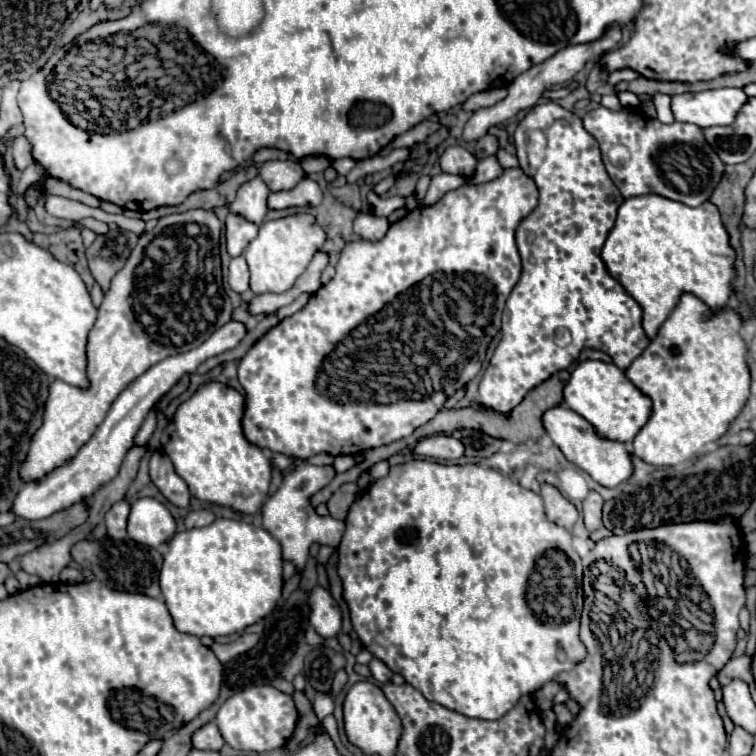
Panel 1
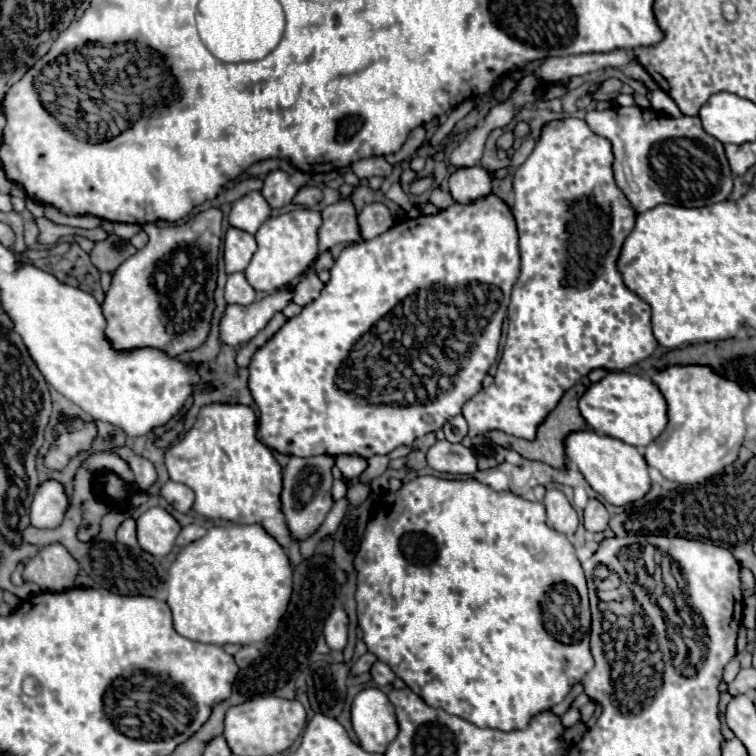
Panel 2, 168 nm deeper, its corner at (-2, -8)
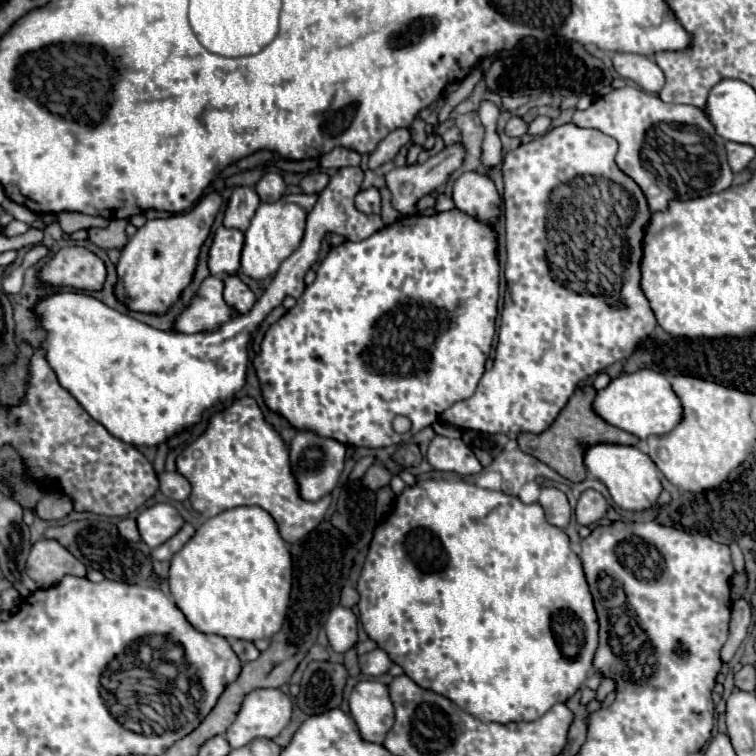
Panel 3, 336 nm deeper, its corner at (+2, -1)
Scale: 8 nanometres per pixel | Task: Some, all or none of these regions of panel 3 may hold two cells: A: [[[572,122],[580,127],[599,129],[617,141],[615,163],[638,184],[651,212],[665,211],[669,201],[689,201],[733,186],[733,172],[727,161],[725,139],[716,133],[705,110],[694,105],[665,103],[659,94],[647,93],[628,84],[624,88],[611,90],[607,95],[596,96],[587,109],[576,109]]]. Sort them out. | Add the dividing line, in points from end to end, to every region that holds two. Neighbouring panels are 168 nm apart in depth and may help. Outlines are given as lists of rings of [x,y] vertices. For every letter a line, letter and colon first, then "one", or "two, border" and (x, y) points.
A: one

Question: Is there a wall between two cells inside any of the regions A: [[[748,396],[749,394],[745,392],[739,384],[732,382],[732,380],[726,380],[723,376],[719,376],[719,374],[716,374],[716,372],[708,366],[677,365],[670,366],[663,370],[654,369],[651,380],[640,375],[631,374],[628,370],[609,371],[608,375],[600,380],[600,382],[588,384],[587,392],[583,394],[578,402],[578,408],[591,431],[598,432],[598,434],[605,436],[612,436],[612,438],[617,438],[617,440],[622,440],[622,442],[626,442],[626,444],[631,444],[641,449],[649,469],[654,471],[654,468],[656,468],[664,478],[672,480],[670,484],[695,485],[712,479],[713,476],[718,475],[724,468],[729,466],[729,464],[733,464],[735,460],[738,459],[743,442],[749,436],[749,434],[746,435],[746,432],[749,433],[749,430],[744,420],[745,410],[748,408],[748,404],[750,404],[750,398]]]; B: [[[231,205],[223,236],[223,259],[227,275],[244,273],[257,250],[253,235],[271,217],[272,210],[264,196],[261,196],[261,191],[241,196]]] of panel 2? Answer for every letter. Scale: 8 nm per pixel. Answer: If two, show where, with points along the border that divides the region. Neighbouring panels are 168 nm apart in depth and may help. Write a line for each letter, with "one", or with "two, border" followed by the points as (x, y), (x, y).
A: two, border (650, 380), (658, 388), (667, 403), (667, 424), (654, 439), (641, 449)
B: two, border (227, 226), (237, 227), (253, 234)

